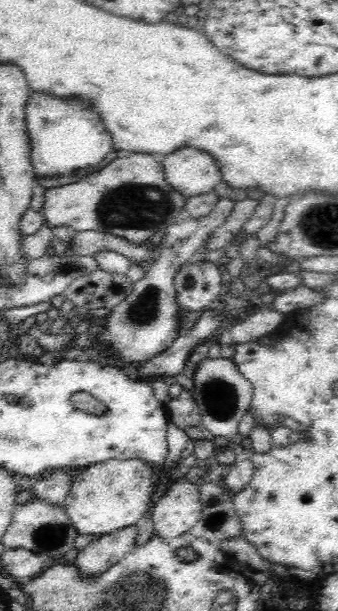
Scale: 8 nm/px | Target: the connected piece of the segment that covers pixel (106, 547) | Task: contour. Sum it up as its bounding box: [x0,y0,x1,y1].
[75,525,138,580]

